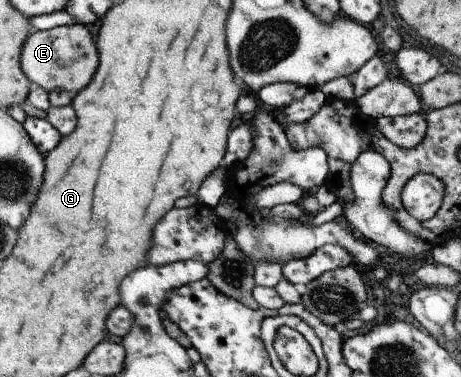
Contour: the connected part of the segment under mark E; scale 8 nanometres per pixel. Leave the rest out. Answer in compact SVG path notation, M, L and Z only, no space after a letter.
M75 23L74 25L63 25L46 31L29 33L22 44L19 62L23 74L33 86L44 88L47 92L53 89L63 89L73 95L91 80L91 76L97 68L97 52L95 52L95 44L93 44L85 25Z

